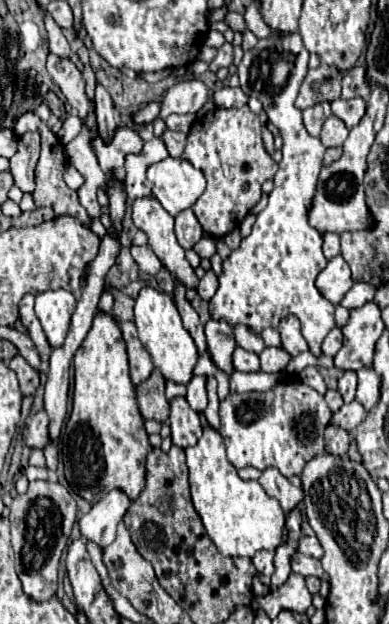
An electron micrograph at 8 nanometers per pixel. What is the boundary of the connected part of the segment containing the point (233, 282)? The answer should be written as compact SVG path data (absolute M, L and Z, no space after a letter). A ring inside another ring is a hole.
M276 32L276 36L258 40L258 44L244 54L238 66L240 88L244 94L254 96L264 104L264 112L280 130L284 146L280 168L274 176L274 190L268 196L268 206L256 216L250 236L246 236L222 262L222 274L218 276L220 286L210 300L210 314L214 320L224 320L228 324L246 324L258 334L264 328L276 328L280 318L294 315L302 324L302 334L310 352L320 356L320 344L336 324L334 304L328 302L314 284L328 260L322 254L322 234L308 224L308 212L316 194L316 182L326 148L320 138L306 132L302 110L294 104L306 72L308 50L302 46L302 36L298 32ZM278 66L286 66L286 78L278 78Z

